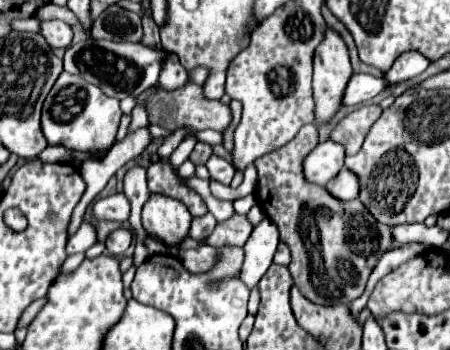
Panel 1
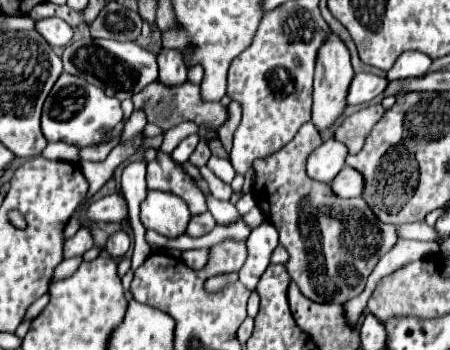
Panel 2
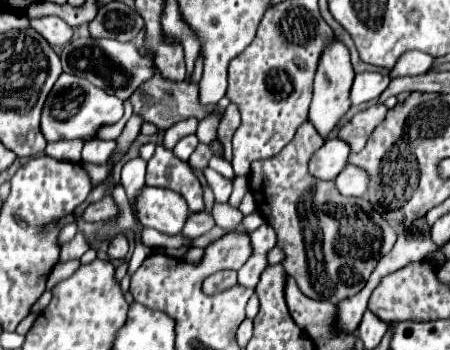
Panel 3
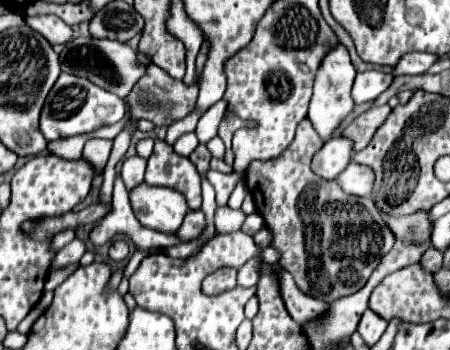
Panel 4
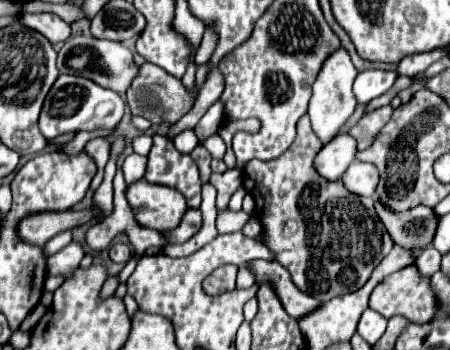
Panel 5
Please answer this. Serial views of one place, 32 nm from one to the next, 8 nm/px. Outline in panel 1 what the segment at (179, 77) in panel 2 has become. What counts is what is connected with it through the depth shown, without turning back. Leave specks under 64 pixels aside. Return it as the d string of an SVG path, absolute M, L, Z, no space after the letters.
M170 52L164 62L162 62L162 72L160 72L160 80L158 84L166 90L172 90L172 88L180 88L188 82L188 72L186 68L180 64L180 58Z

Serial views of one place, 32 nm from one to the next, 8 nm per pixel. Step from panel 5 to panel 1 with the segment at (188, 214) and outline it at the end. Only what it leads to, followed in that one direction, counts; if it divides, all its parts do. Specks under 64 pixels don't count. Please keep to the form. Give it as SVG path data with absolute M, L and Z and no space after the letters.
M208 212L208 214L204 214L204 216L192 220L192 226L190 226L188 236L190 236L190 238L196 238L196 240L206 238L208 232L212 232L214 226L216 226L216 220L214 220L214 216Z

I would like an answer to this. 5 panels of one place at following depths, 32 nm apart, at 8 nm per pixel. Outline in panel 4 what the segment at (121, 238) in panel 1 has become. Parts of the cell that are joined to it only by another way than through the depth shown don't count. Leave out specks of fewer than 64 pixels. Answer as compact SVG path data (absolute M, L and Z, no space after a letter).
M124 240L112 242L112 246L110 246L110 258L114 262L124 262L128 258L128 254L130 254L130 248L128 248L128 244Z

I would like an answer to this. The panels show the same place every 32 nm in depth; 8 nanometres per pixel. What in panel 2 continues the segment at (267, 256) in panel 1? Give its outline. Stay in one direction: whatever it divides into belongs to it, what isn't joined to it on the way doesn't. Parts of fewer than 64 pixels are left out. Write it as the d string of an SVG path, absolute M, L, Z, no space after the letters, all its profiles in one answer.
M264 220L258 228L254 228L248 236L248 260L244 262L244 266L240 268L238 276L240 282L254 290L262 272L268 268L270 264L270 254L272 250L278 246L278 232L272 224L268 224L268 220Z

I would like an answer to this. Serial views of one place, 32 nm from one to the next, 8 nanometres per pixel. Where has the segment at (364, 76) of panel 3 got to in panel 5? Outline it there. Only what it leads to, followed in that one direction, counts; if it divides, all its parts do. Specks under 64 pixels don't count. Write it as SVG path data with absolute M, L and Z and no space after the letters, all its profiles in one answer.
M364 70L358 74L354 82L354 92L360 104L366 104L392 88L396 82L398 72L392 70Z

